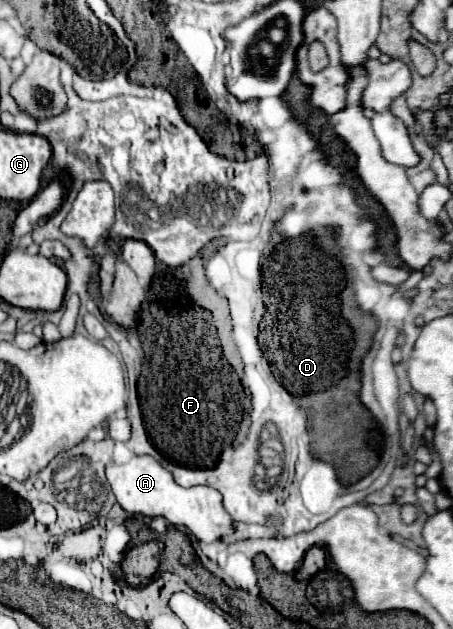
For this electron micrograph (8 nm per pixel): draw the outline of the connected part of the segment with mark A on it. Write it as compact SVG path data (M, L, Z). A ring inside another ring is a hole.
M132 456L126 464L110 462L106 466L106 476L118 504L130 514L164 516L174 526L188 526L200 542L214 542L232 532L232 518L224 510L222 494L218 490L210 486L182 488L174 476L170 476L170 470L162 468L154 456Z

